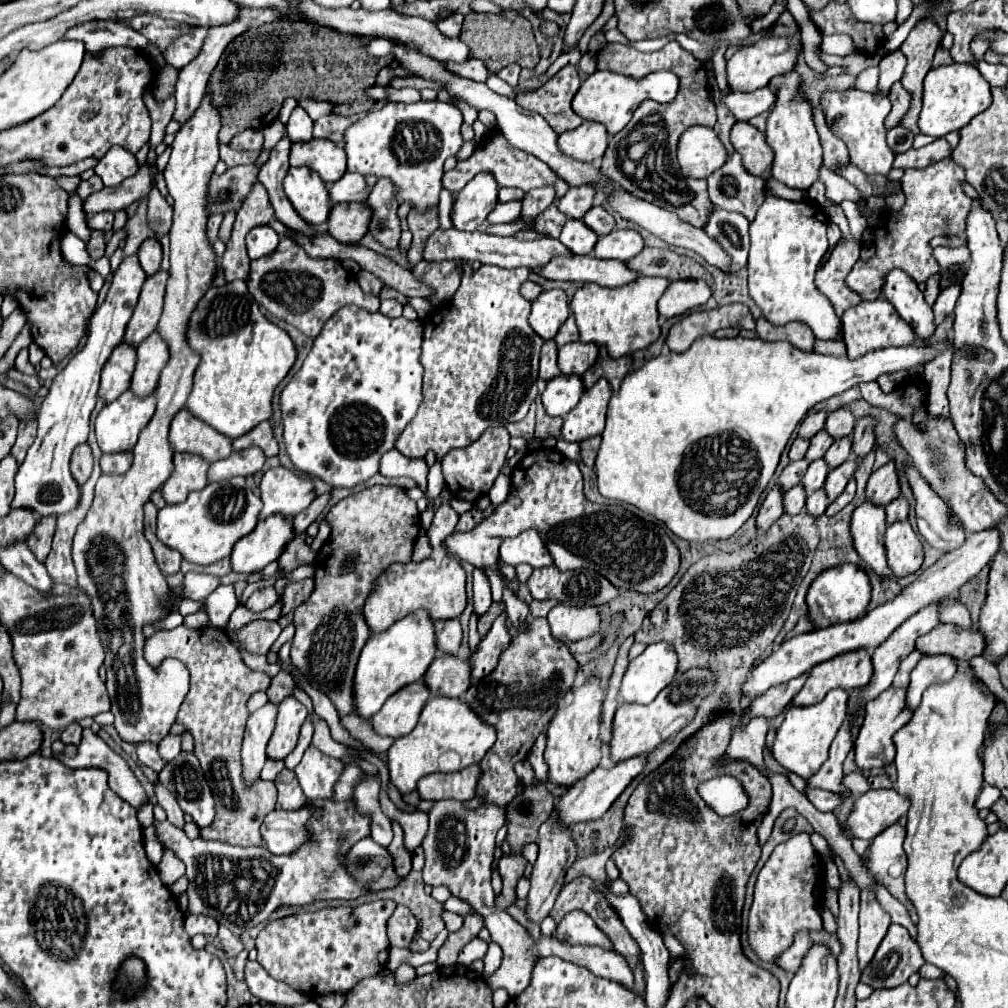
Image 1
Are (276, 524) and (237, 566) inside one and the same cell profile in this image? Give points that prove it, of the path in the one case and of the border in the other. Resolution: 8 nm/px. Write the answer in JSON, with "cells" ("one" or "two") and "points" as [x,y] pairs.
{"cells":"one","points":[[256,558]]}

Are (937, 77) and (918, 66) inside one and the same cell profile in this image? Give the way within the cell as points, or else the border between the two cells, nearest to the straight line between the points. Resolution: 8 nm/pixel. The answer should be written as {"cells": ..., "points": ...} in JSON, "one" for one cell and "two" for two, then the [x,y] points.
{"cells":"two","points":[[921,133],[918,126],[918,120],[921,112],[921,103],[923,100],[923,83],[926,74],[928,74],[928,72],[933,67]]}

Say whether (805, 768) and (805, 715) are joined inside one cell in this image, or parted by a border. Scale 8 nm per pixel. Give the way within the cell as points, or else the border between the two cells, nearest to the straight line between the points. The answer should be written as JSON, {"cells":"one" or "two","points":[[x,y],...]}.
{"cells":"one","points":[[803,767]]}

